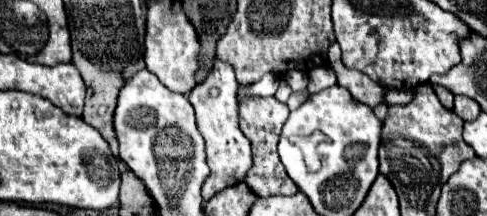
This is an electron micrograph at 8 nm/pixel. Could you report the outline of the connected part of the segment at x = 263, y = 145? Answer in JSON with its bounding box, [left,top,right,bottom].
[239,97,299,197]

